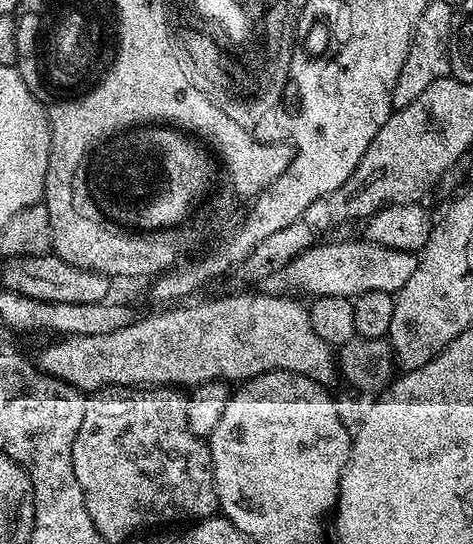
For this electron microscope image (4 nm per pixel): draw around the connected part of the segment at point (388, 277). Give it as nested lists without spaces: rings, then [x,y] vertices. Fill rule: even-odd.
[[[359,240],[359,242],[321,241],[308,247],[300,256],[296,256],[278,272],[260,283],[267,294],[279,296],[289,295],[290,290],[299,290],[302,294],[310,294],[314,298],[320,296],[344,296],[353,300],[357,294],[364,292],[388,292],[397,294],[404,284],[408,284],[412,272],[416,272],[417,257],[396,248],[384,248],[375,242]]]

